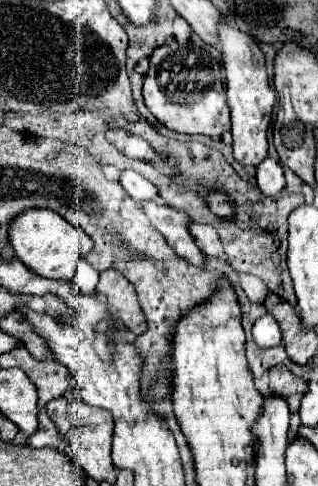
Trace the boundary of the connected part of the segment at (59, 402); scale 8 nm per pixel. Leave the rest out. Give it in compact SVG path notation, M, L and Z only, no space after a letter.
M52 399L48 405L46 405L46 411L48 411L48 415L50 415L50 419L56 423L56 427L58 427L58 433L64 437L66 433L68 433L68 429L70 429L70 425L72 423L68 423L68 411L66 411L66 407L68 407L68 403L66 403L66 399Z

